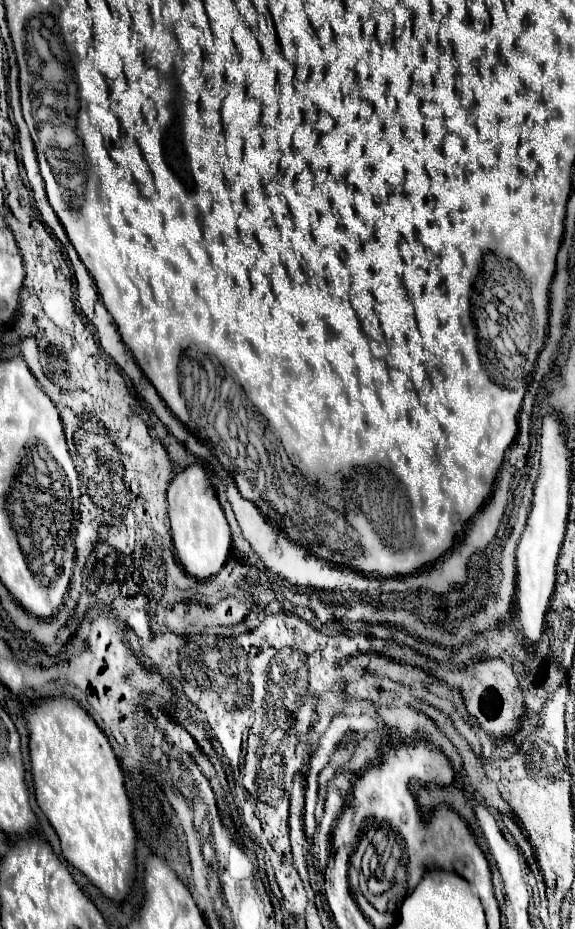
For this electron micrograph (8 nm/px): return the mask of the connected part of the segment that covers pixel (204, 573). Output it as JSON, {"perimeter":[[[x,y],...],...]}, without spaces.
{"perimeter":[[[188,466],[174,476],[168,486],[168,516],[176,556],[184,570],[198,580],[206,580],[218,574],[218,570],[226,564],[230,556],[232,538],[228,520],[224,516],[224,508],[220,506],[210,476],[202,466]]]}

